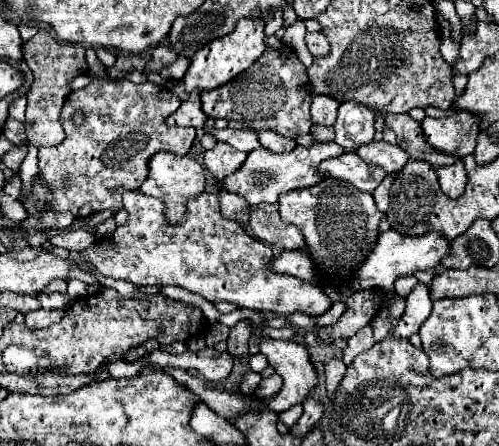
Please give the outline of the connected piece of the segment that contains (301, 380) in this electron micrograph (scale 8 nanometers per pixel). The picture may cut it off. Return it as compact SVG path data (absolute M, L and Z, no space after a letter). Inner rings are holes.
M264 338L260 342L260 352L268 358L270 366L282 376L284 384L282 384L282 390L278 394L274 394L272 398L266 400L266 404L272 406L274 412L284 412L288 410L290 406L294 404L300 404L304 402L304 398L308 396L310 390L316 388L318 384L318 374L316 374L316 368L310 360L310 354L308 354L308 348L302 346L302 344L296 344L292 340L272 340L272 338Z

